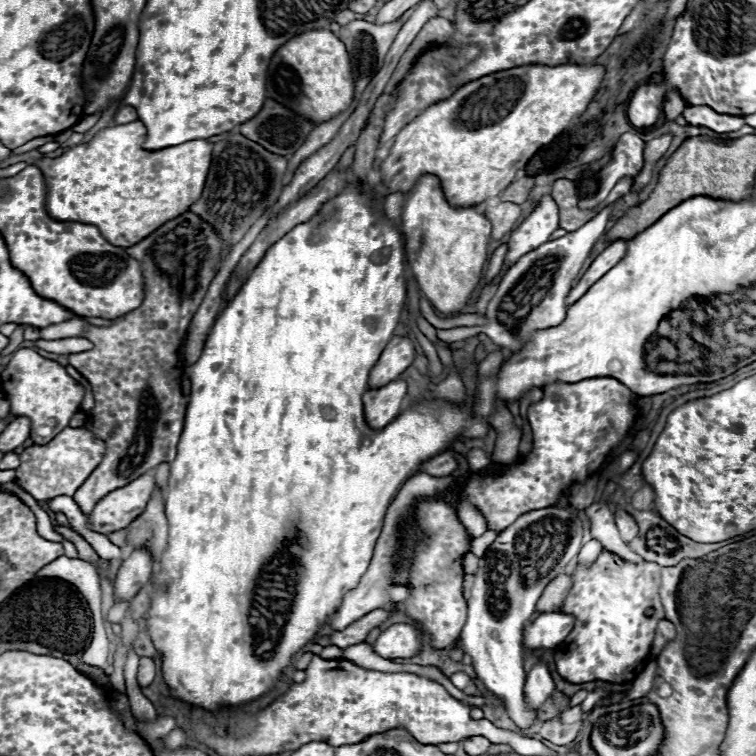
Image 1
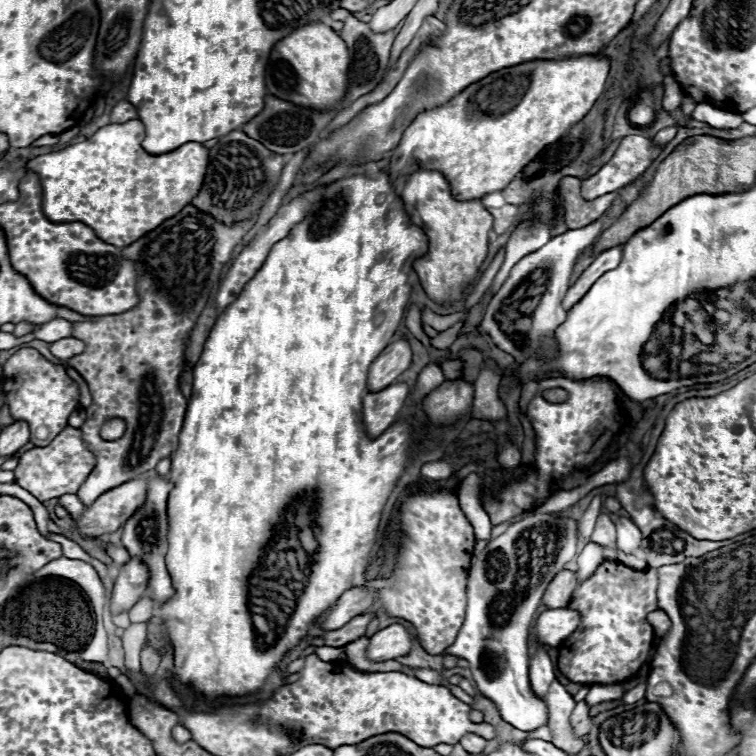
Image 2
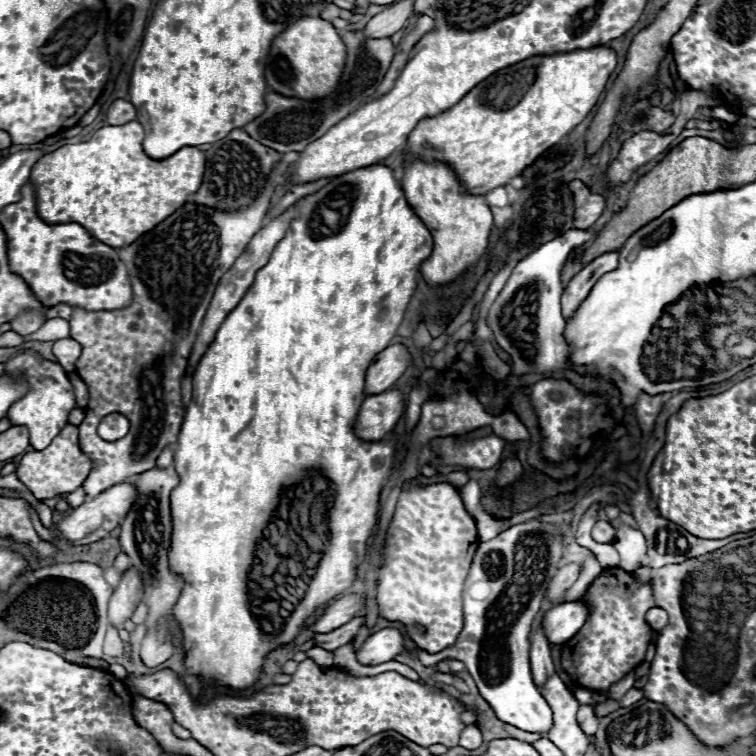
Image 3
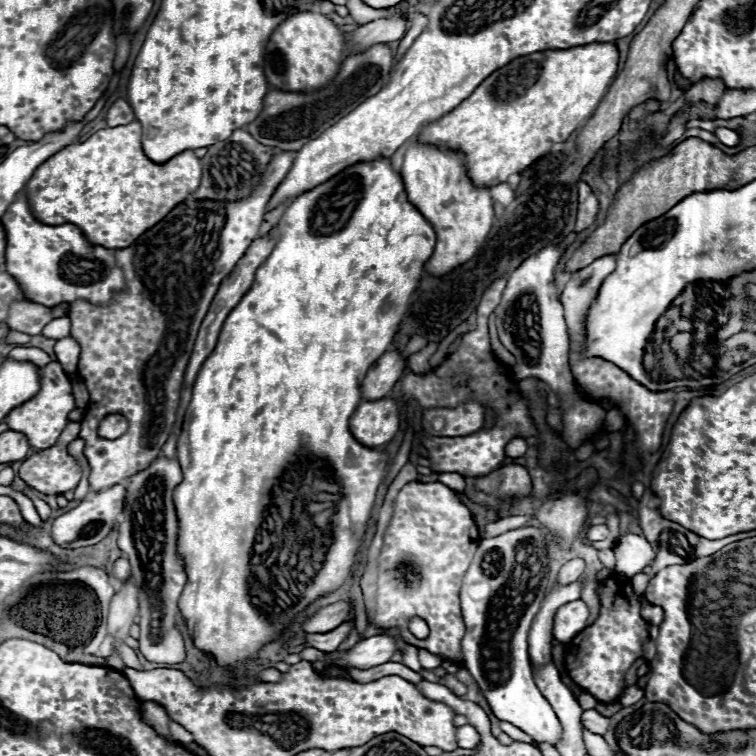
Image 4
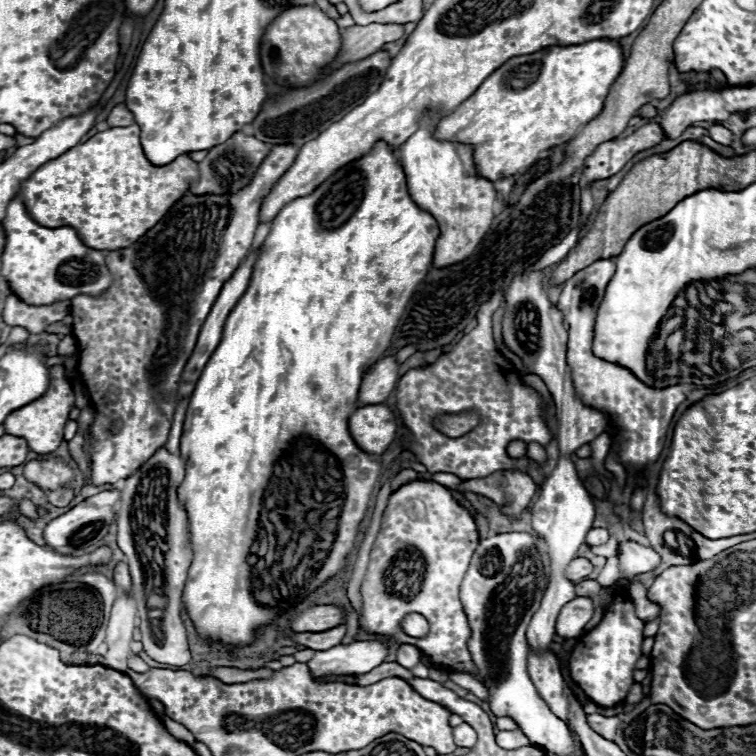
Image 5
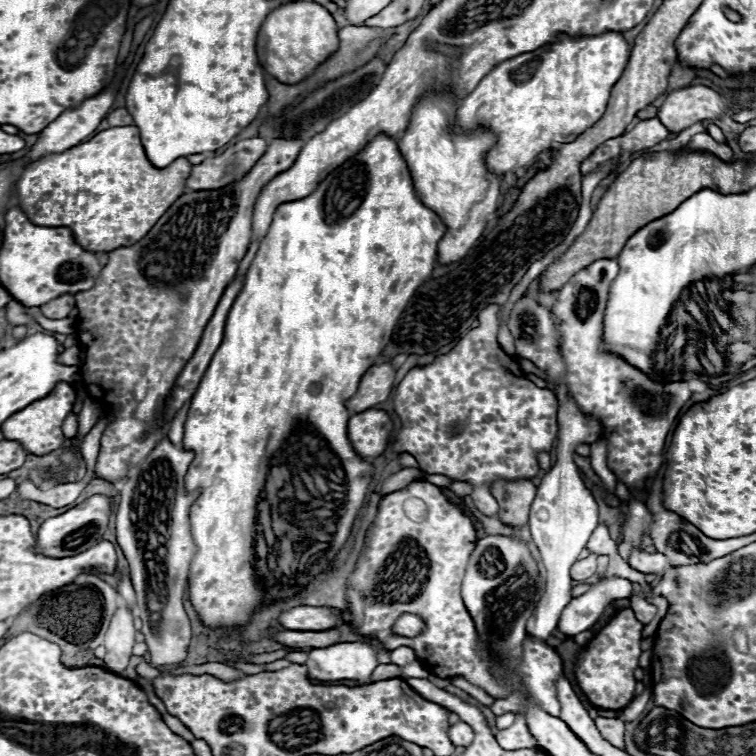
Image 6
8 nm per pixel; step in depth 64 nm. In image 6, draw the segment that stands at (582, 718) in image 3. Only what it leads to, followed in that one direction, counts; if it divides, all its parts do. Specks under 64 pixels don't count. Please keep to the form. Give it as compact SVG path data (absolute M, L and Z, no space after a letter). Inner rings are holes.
M594 718L594 724L602 738L606 738L610 744L624 748L624 722L620 718Z

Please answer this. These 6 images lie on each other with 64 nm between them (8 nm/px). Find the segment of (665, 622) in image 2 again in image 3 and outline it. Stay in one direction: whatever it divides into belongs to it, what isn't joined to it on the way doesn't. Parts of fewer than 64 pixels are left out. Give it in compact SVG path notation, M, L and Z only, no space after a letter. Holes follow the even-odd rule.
M650 608L650 610L646 612L646 622L648 622L656 632L660 632L660 630L666 626L666 622L668 622L668 614L666 614L662 608Z

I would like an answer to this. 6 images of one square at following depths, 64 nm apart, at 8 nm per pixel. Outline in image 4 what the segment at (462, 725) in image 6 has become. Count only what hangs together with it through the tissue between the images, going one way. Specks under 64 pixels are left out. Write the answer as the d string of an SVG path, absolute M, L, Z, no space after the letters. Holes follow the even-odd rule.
M470 724L460 726L456 736L458 736L458 746L460 746L460 748L476 748L478 742L480 742L480 734L478 734L476 728L470 726Z

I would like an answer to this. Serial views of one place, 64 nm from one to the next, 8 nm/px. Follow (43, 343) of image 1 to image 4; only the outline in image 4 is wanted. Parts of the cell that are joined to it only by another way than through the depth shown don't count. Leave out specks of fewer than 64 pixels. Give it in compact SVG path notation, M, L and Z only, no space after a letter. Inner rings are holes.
M62 338L56 342L54 346L54 352L56 352L56 360L62 364L64 372L66 374L74 374L76 372L76 364L78 364L78 358L80 358L80 346L74 338Z

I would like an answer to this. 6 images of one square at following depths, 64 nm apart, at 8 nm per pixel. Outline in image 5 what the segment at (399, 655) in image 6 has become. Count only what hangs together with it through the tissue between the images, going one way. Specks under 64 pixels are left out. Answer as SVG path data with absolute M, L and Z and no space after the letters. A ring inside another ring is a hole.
M402 644L398 648L398 664L402 664L404 668L414 668L420 664L420 650L416 646L410 646L410 644Z

